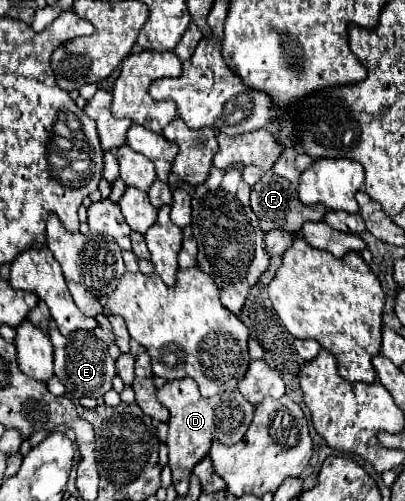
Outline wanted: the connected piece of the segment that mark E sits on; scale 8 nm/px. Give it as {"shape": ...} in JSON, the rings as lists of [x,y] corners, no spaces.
{"shape":[[[51,319],[49,337],[51,337],[53,349],[55,349],[55,361],[53,361],[55,375],[77,399],[81,399],[81,397],[99,399],[111,389],[111,381],[117,375],[115,361],[111,359],[107,345],[101,339],[97,339],[93,331],[75,331],[69,337],[63,337],[59,333],[55,321]]]}

